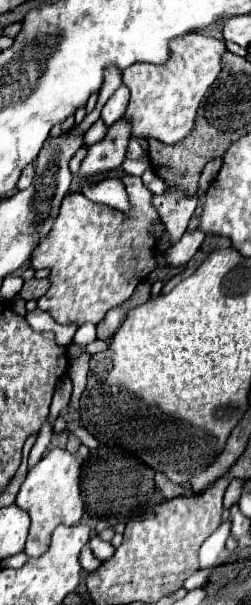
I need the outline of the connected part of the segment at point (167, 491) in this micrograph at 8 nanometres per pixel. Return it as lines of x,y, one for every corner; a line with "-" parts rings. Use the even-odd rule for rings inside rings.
161,472
155,474
155,488
161,492
161,496
163,496
165,500
171,500
171,498
181,496
181,494
185,494
185,492
191,490
189,484
173,484
173,482
171,482
165,474
161,474

